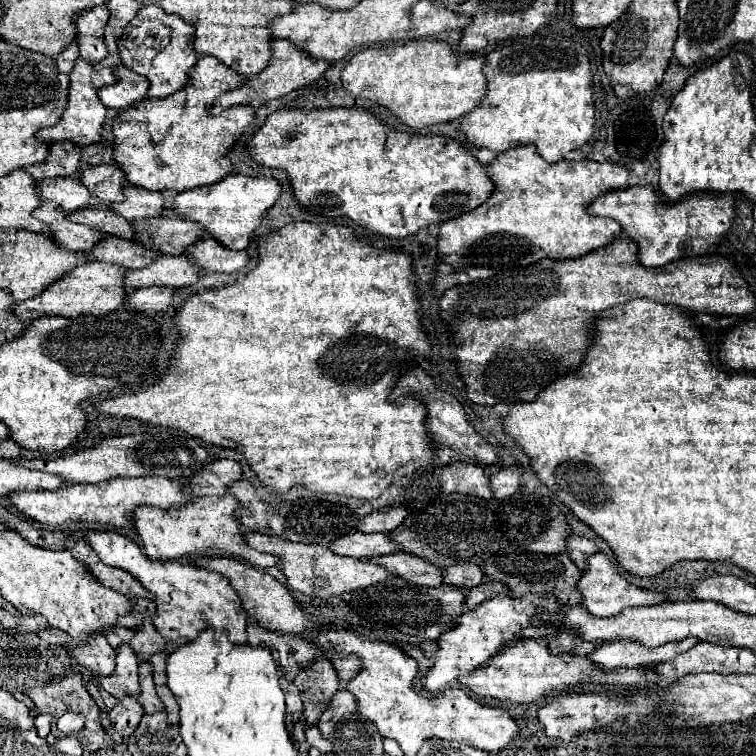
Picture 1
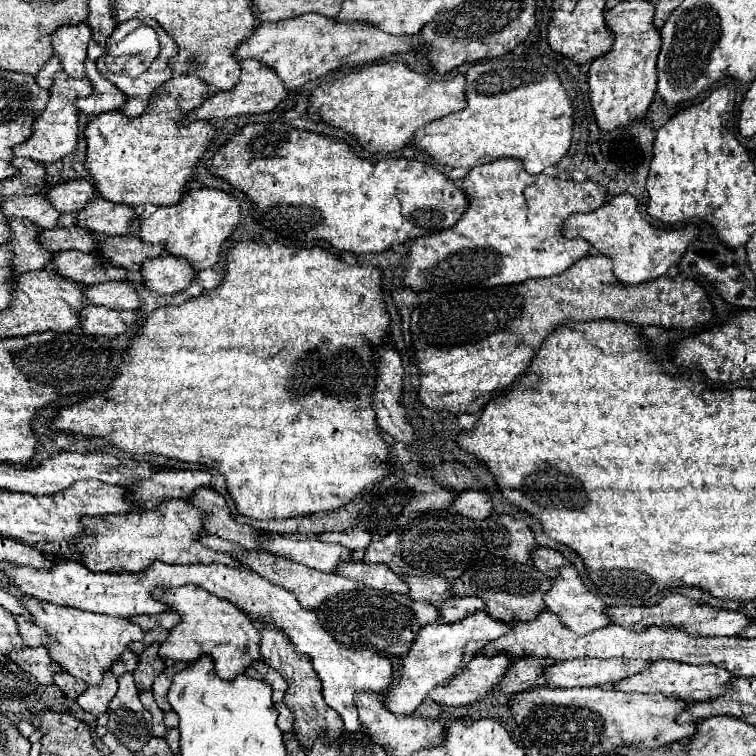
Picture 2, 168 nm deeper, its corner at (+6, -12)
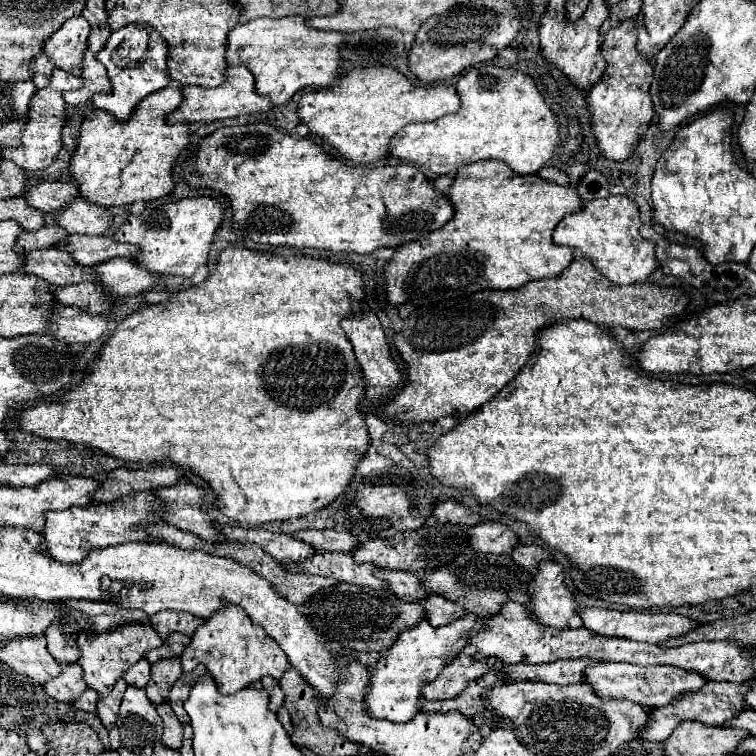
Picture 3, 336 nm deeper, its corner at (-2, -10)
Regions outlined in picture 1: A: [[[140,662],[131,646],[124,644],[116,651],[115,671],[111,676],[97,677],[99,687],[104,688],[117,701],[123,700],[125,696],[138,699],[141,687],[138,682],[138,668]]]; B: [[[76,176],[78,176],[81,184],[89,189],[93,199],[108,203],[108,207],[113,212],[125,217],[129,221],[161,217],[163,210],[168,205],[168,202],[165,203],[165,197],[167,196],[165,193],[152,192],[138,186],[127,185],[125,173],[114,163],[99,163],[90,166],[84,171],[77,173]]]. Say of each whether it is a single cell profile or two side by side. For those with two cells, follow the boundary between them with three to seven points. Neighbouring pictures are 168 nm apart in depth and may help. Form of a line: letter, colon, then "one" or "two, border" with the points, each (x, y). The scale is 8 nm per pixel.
A: one
B: two, border (127, 186), (123, 189), (123, 198), (120, 201), (112, 201), (109, 204)

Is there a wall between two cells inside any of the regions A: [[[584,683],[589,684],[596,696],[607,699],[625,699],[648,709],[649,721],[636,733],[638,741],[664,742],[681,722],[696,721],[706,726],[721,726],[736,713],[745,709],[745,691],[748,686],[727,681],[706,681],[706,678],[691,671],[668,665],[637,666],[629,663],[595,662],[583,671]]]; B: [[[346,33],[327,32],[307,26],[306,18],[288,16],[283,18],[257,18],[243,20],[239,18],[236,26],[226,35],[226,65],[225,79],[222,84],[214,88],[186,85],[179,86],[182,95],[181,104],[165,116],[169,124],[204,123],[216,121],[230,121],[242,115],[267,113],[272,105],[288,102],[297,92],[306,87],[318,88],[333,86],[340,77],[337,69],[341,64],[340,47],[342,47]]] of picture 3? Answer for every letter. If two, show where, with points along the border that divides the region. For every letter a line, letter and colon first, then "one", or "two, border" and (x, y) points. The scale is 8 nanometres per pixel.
A: two, border (706, 681), (699, 689), (685, 691), (665, 705), (647, 708)
B: two, border (228, 66), (243, 65), (252, 75), (253, 90), (265, 96), (272, 104)

